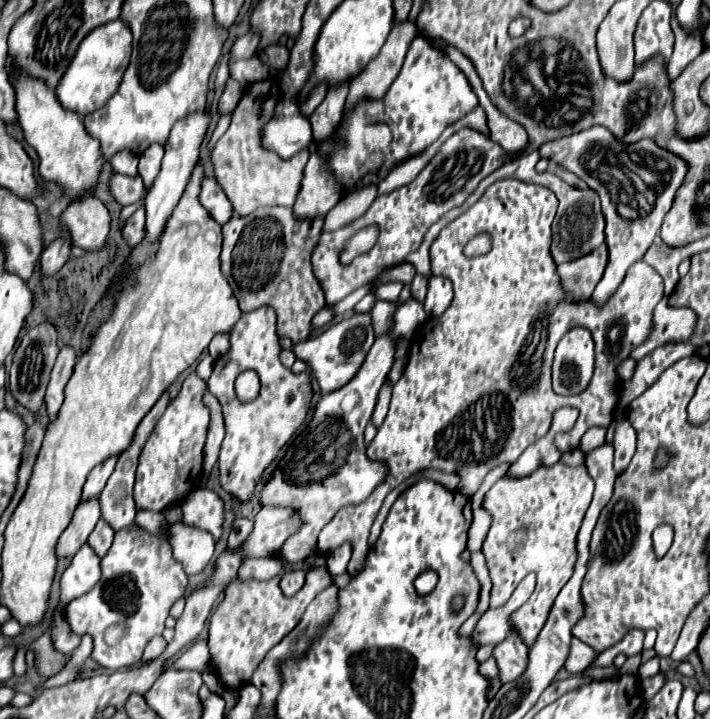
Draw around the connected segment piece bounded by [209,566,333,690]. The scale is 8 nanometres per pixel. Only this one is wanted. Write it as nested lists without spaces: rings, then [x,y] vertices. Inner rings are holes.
[[[327,566],[309,570],[305,586],[291,598],[283,596],[279,582],[279,576],[269,582],[251,580],[251,584],[233,580],[225,590],[223,602],[211,614],[209,618],[209,652],[211,652],[209,668],[219,676],[223,686],[235,688],[235,690],[247,686],[255,668],[265,658],[265,654],[299,624],[311,600],[319,592],[323,592],[327,586],[333,584],[333,576],[327,570]]]

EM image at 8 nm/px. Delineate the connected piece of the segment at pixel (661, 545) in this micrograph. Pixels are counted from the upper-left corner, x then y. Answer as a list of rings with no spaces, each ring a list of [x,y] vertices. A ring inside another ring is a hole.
[[[659,526],[659,528],[653,532],[655,554],[657,554],[657,556],[663,556],[663,554],[667,552],[667,548],[671,546],[671,540],[673,540],[673,528],[669,528],[669,526]]]

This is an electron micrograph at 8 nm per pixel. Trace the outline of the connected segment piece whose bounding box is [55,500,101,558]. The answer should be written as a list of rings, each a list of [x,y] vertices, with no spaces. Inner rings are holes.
[[[97,500],[81,502],[73,514],[73,520],[57,540],[57,548],[55,548],[57,558],[71,558],[87,542],[99,518],[101,512]]]

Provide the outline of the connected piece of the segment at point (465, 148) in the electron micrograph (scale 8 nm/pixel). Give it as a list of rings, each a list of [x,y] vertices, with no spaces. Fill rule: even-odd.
[[[477,132],[453,134],[411,184],[399,190],[393,190],[391,194],[377,196],[371,208],[367,210],[367,214],[355,220],[353,224],[337,232],[323,232],[319,244],[315,246],[311,262],[315,268],[315,276],[325,292],[325,300],[329,304],[337,304],[349,292],[353,292],[355,288],[361,288],[361,284],[367,284],[377,274],[381,274],[385,268],[405,262],[405,258],[411,252],[419,250],[423,236],[441,218],[441,214],[449,212],[455,206],[461,206],[473,194],[479,180],[483,180],[495,168],[499,168],[499,166],[493,166],[493,162],[497,160],[501,162],[501,152],[497,152],[497,146],[491,146],[491,144],[493,142],[489,138],[483,138],[483,134],[477,134]],[[367,226],[379,228],[379,238],[375,246],[369,252],[355,256],[351,264],[341,264],[339,258],[345,244],[353,238],[353,234],[357,234],[361,228],[367,228]]]

